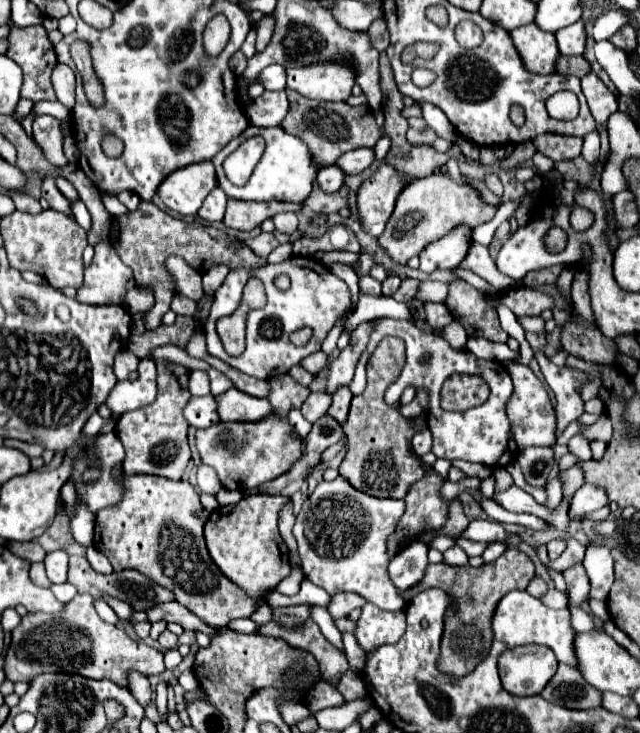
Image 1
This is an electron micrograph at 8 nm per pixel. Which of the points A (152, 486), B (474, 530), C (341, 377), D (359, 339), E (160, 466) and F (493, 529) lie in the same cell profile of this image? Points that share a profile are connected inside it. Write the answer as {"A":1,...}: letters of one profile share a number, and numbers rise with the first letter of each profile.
{"A":1,"B":2,"C":3,"D":3,"E":4,"F":2}

